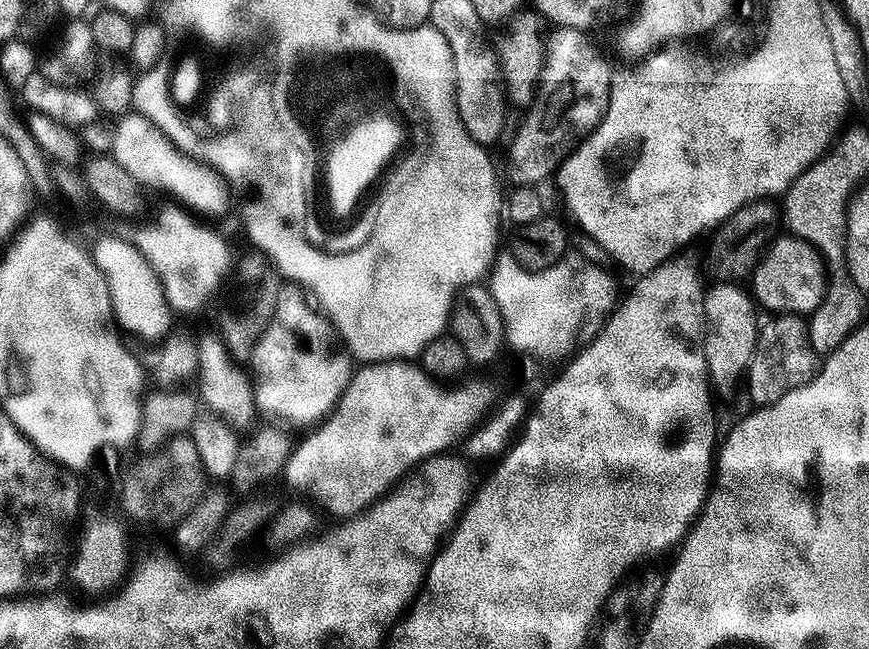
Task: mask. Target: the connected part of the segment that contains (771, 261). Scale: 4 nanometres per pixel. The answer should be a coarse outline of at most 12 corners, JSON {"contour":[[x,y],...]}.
{"contour":[[783,234],[750,272],[768,314],[807,317],[826,269],[815,248]]}

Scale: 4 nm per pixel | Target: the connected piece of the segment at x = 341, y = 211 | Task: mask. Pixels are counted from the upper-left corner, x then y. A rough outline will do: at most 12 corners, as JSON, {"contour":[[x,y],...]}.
{"contour":[[387,115],[364,136],[336,139],[322,168],[338,218],[357,209],[368,180],[400,138]]}

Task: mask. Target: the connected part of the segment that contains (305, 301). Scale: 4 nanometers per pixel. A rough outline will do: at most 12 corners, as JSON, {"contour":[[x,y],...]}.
{"contour":[[299,287],[253,350],[257,413],[319,425],[352,381],[335,326]]}

